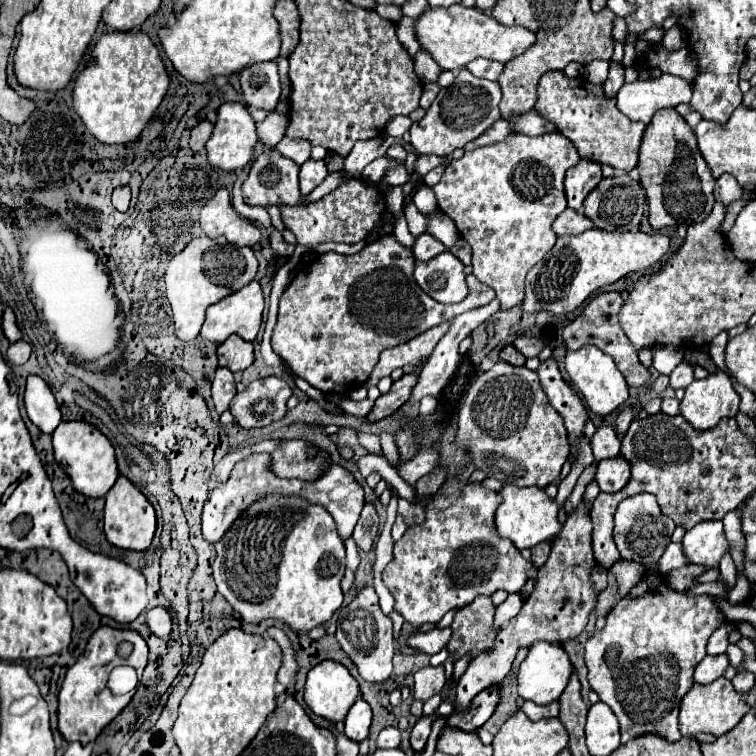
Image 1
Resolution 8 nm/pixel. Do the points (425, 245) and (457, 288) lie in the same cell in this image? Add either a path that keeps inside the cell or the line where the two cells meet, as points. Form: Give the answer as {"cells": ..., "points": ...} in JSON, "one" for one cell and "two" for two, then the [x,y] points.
{"cells":"two","points":[[416,262],[430,261],[431,259],[434,259],[437,255],[440,255],[441,253],[443,253],[443,251],[446,250]]}

